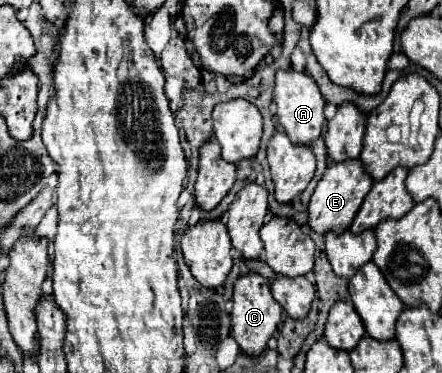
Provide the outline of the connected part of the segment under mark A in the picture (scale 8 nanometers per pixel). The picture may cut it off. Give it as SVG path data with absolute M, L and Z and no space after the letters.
M278 70L276 72L276 86L274 86L274 102L278 106L278 122L286 130L292 142L296 144L310 144L322 134L324 126L324 104L316 82L308 72L296 72L296 70Z

